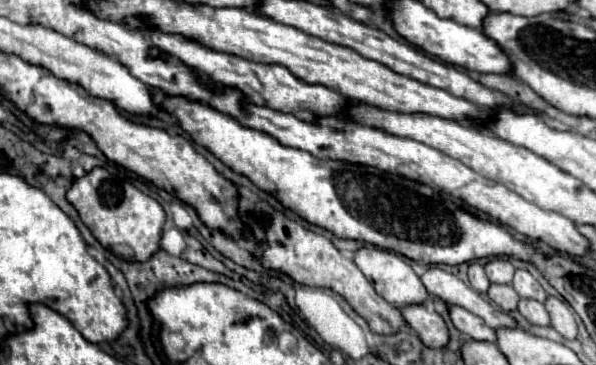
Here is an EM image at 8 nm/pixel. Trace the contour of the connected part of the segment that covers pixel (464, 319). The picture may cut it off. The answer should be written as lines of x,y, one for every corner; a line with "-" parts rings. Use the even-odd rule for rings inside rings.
447,304
447,308
449,308
449,318
451,318
453,326
461,334
465,334
465,336
469,336
473,340
487,340
487,342
495,342
497,340
495,330
489,328
479,316
471,314
465,308
455,306
455,304

